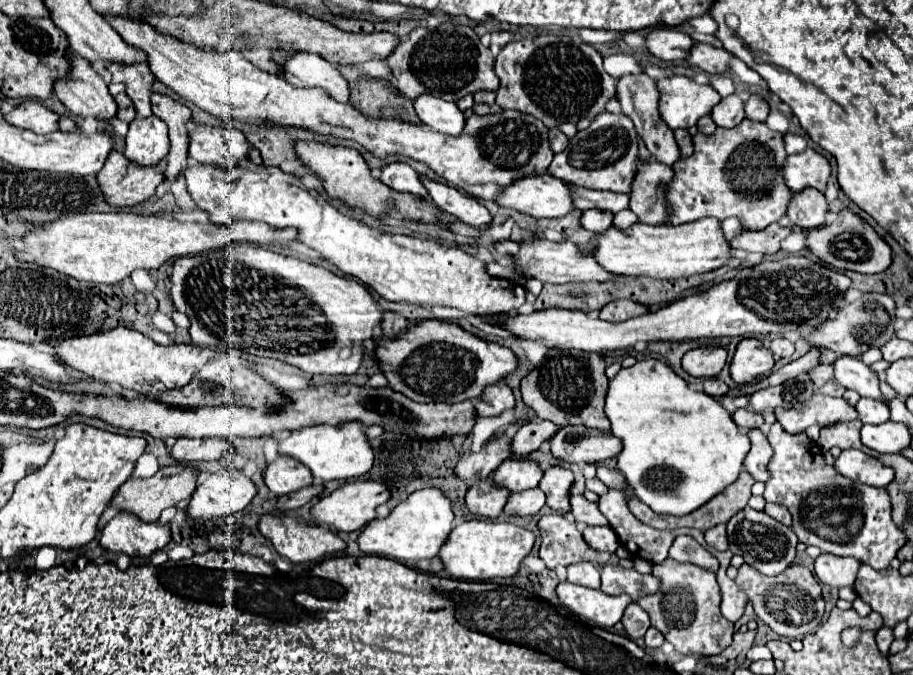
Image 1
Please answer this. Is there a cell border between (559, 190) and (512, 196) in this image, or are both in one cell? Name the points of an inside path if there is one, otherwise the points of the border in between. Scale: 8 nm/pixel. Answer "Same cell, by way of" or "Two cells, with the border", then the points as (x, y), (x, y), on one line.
Same cell, by way of (535, 196)

